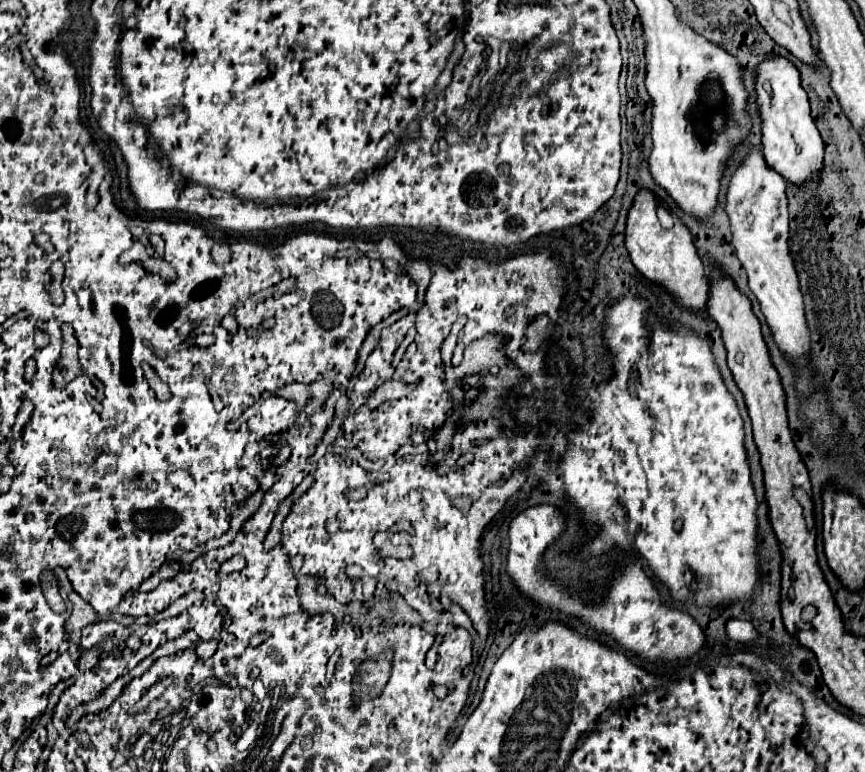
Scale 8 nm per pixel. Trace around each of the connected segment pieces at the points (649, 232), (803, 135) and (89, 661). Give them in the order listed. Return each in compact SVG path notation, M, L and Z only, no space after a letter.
M645 187L637 191L633 205L627 213L627 227L625 227L625 247L629 251L629 257L631 257L633 265L647 279L661 283L667 291L671 291L675 295L675 299L681 305L691 307L691 309L707 315L705 313L707 275L703 271L705 267L703 267L699 253L697 253L697 247L693 243L693 235L691 235L689 227L677 215L675 215L675 225L671 229L665 229L659 223L657 207L659 207L659 201L653 195L653 191L649 191Z
M781 55L769 57L757 65L755 91L761 119L761 143L767 165L779 171L785 181L803 183L823 169L823 141L811 119L809 97L801 87L799 69Z
M101 643L91 648L90 650L84 651L82 656L78 660L79 671L85 672L86 670L94 668L97 665L102 652L103 648Z

